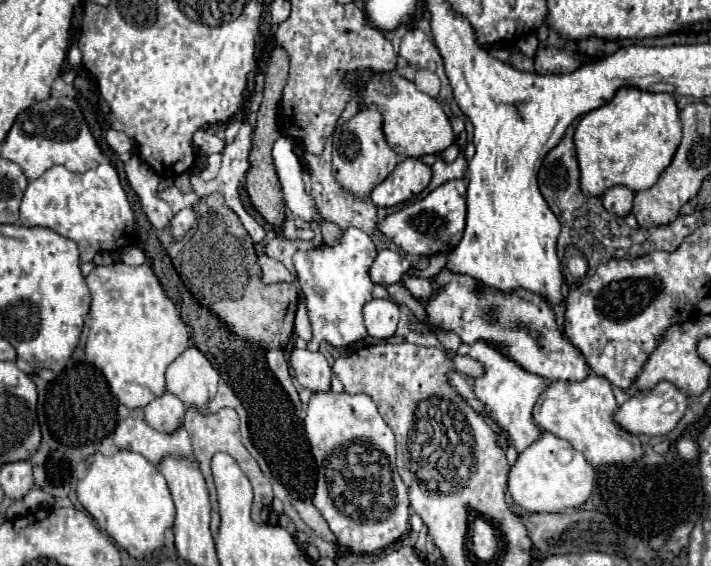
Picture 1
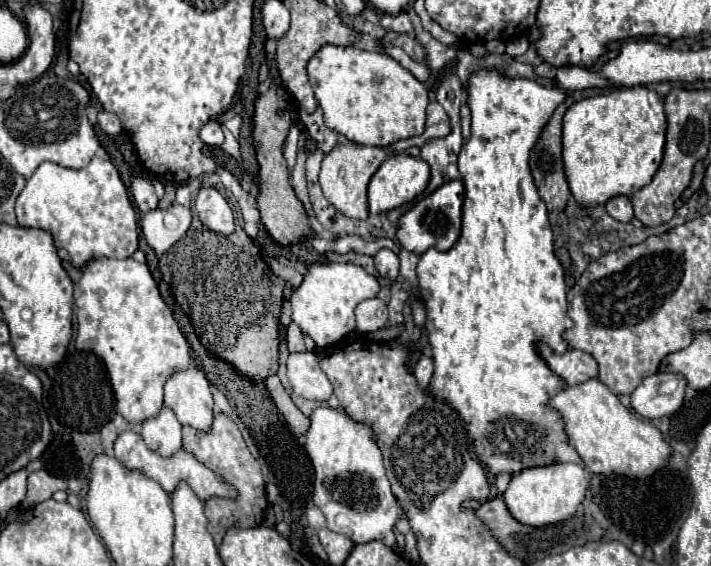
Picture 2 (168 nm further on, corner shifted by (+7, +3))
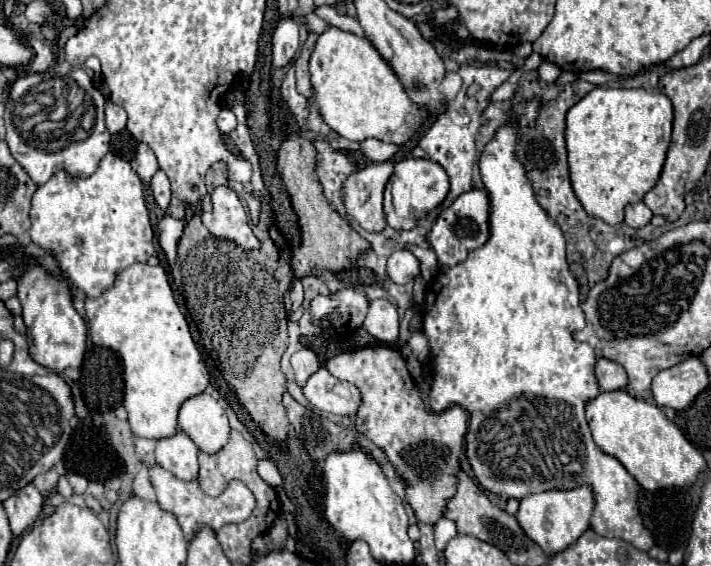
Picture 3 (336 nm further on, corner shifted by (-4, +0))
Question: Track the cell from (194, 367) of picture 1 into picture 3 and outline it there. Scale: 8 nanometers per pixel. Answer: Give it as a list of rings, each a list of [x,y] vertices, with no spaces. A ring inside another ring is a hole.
[[[199,394],[189,398],[179,410],[179,428],[197,444],[201,452],[215,454],[229,440],[229,422],[221,404],[209,396]]]

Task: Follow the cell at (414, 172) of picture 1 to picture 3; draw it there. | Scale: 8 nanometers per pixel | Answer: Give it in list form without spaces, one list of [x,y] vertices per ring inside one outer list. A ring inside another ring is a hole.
[[[405,158],[395,164],[393,176],[385,188],[385,216],[387,224],[395,230],[411,230],[417,226],[417,220],[427,216],[433,208],[437,208],[449,192],[447,172],[429,158]]]

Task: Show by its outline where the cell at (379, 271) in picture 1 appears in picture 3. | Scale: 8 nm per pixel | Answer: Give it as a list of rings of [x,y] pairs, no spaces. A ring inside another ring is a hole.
[[[395,250],[389,256],[389,264],[387,264],[387,274],[395,284],[407,284],[411,282],[415,276],[421,274],[419,270],[419,260],[413,256],[413,252],[409,250]]]

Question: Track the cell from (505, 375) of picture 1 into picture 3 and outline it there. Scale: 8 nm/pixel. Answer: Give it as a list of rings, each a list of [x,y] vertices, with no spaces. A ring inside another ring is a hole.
[[[535,100],[515,106],[515,116],[519,116],[519,120],[501,126],[497,130],[495,138],[485,146],[481,158],[479,158],[481,178],[483,178],[485,190],[489,192],[489,198],[491,198],[491,218],[489,218],[489,222],[491,222],[491,236],[489,236],[487,244],[481,246],[479,250],[473,250],[467,256],[465,262],[461,262],[461,264],[457,264],[453,268],[441,266],[437,278],[427,288],[425,316],[423,316],[423,328],[421,330],[427,336],[429,352],[431,352],[431,362],[433,362],[433,370],[435,370],[431,392],[429,392],[429,406],[431,406],[433,412],[443,412],[443,410],[447,410],[447,408],[451,408],[451,406],[457,404],[457,406],[461,406],[469,414],[469,426],[467,426],[467,436],[465,436],[465,454],[467,454],[467,460],[471,464],[471,470],[473,470],[475,478],[491,494],[495,494],[495,496],[499,496],[503,500],[511,500],[511,498],[523,500],[523,496],[529,496],[529,494],[535,494],[535,492],[571,490],[571,488],[579,488],[579,486],[589,486],[593,490],[593,496],[595,496],[595,510],[593,510],[591,528],[597,534],[601,534],[601,536],[615,536],[615,538],[627,540],[629,544],[633,544],[639,550],[649,550],[653,546],[653,536],[643,526],[643,516],[639,516],[639,506],[637,506],[637,498],[639,498],[641,486],[637,484],[637,480],[625,470],[625,466],[615,456],[609,456],[609,454],[605,454],[605,452],[599,450],[599,446],[593,442],[589,424],[585,420],[585,404],[589,400],[593,400],[595,396],[599,396],[601,394],[601,388],[599,388],[597,378],[595,378],[597,356],[595,356],[593,348],[589,344],[577,342],[573,338],[573,332],[575,330],[581,330],[585,326],[585,316],[583,316],[583,310],[579,306],[579,286],[577,286],[577,280],[571,276],[569,264],[565,260],[565,238],[563,238],[559,226],[537,204],[537,200],[533,196],[531,182],[525,178],[525,170],[523,170],[521,162],[517,158],[513,158],[515,144],[517,144],[517,126],[533,126],[537,112],[539,112],[539,102],[535,102]]]

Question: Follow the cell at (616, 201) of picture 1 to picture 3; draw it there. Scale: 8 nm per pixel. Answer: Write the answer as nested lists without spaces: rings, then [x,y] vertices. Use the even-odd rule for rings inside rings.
[[[643,202],[627,204],[625,208],[625,224],[631,228],[643,228],[651,222],[651,218],[653,218],[653,212]]]

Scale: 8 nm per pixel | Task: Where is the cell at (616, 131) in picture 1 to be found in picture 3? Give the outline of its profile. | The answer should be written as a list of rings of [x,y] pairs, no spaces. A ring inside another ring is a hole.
[[[593,88],[565,116],[565,142],[571,174],[571,188],[589,216],[611,226],[623,222],[625,204],[639,202],[657,184],[665,154],[671,140],[673,106],[671,100],[657,90],[645,88]]]

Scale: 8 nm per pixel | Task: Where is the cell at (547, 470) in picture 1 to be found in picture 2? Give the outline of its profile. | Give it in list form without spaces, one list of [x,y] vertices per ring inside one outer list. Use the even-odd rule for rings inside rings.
[[[554,461],[552,465],[522,469],[520,473],[514,473],[508,489],[504,491],[504,501],[508,511],[520,523],[542,527],[572,517],[578,505],[584,501],[586,487],[588,487],[588,475],[580,463]]]

